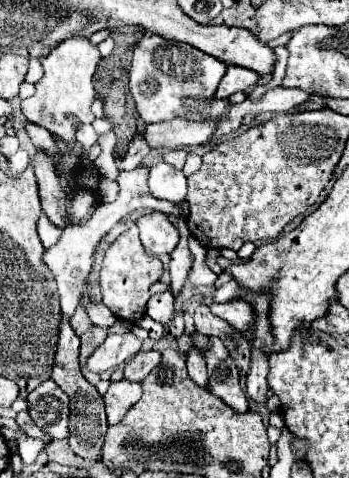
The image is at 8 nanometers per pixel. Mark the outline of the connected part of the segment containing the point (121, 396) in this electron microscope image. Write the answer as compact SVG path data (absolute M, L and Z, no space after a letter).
M127 379L119 383L111 383L109 391L103 395L105 409L107 409L107 423L115 425L119 423L131 405L135 405L141 397L141 385L131 383Z

